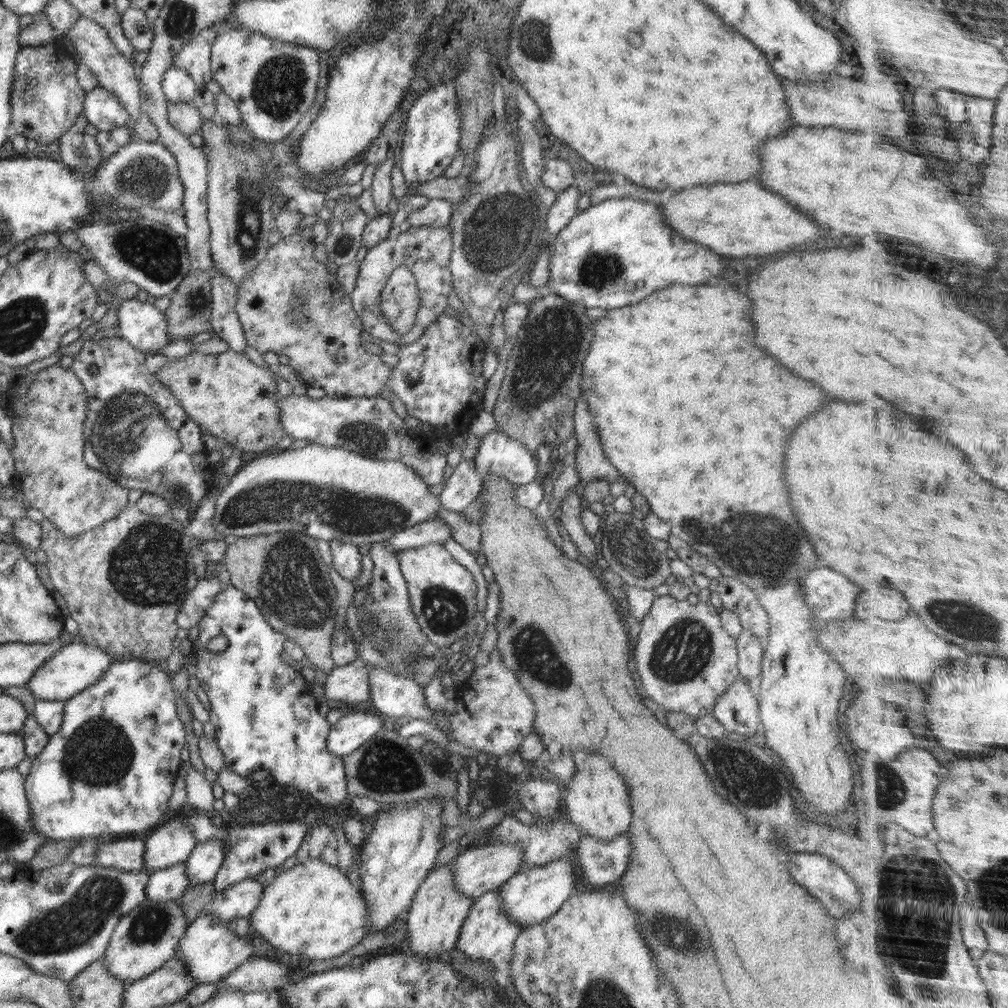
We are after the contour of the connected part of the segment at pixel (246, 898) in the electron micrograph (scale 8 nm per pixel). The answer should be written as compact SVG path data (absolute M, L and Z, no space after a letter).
M245 879L233 884L222 894L216 891L214 898L203 914L211 914L220 923L228 924L235 918L250 918L252 912L258 908L264 894L264 887L255 879Z

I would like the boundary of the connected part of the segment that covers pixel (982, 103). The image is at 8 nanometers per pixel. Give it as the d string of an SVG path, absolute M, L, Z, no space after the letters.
M968 98L968 116L975 130L976 137L974 140L986 148L994 148L995 144L995 120L998 104L996 100L988 100L988 98Z

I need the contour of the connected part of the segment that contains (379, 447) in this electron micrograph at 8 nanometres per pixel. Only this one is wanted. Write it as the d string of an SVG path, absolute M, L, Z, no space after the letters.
M278 395L276 404L280 407L280 425L284 428L286 436L295 440L307 440L310 443L322 447L339 447L351 452L356 452L361 456L372 460L394 460L412 467L415 473L428 485L444 485L444 470L446 470L447 458L436 453L437 443L428 442L428 434L421 429L408 428L404 419L398 417L394 412L392 402L389 399L382 399L376 395L374 397L356 397L348 399L330 398L324 396L313 400L305 396L288 396L288 398Z

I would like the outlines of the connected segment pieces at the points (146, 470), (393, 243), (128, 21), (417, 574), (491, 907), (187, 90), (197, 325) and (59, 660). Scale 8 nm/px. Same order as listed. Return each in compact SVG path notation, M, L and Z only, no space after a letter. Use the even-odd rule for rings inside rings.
M118 336L103 337L98 341L88 339L78 349L78 354L72 356L70 368L86 392L83 460L87 466L105 473L124 488L164 497L169 504L169 514L187 525L196 515L202 499L214 491L216 466L208 461L209 452L200 439L200 425L186 415L168 386L158 381L157 370L171 359L159 353L146 354Z
M431 226L410 227L408 231L402 231L397 237L390 238L372 245L367 250L366 256L361 261L359 273L356 279L354 291L351 295L351 303L356 316L362 321L363 330L374 338L381 338L386 342L407 345L416 342L424 331L448 308L456 305L454 296L453 277L449 262L452 252L452 235L449 226L432 228ZM398 267L408 267L415 276L419 288L419 309L417 320L413 329L405 335L397 333L383 317L381 311L381 292L386 286L389 276Z
M129 6L121 14L121 27L136 51L150 49L154 40L153 26L143 10Z
M443 543L403 550L397 559L408 585L411 611L430 645L444 650L457 640L467 638L477 614L477 587L472 573L452 557Z
M500 890L491 891L476 899L472 909L468 911L467 919L462 924L462 930L460 930L455 946L472 960L489 962L497 971L510 972L513 944L523 930L524 927L512 923L507 912L502 909Z
M171 66L164 74L162 88L172 103L190 103L198 93L192 77L184 70Z
M206 270L189 271L180 281L175 291L176 296L170 300L170 305L165 309L167 330L172 338L192 339L200 332L211 330L211 274Z
M76 638L68 645L64 645L52 658L48 658L25 685L38 700L67 701L84 688L94 684L104 672L108 672L110 664L116 662L113 656L97 646L90 646Z

